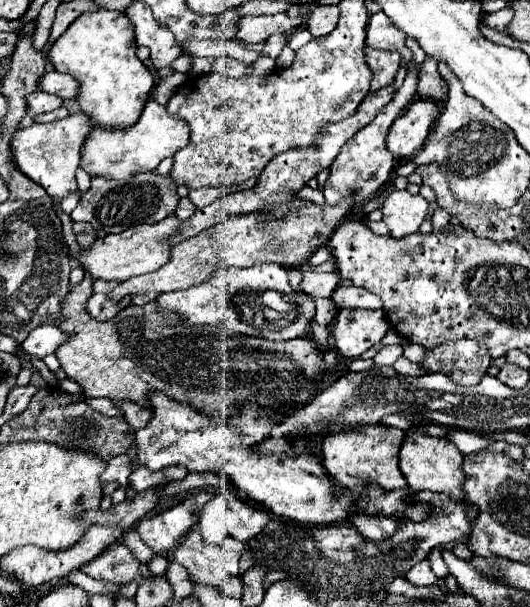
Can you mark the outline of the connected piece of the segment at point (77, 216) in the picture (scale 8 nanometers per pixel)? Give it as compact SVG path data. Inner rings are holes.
M140 172L128 180L110 180L104 176L92 176L90 190L82 194L80 204L70 214L72 222L90 222L102 234L118 234L130 226L156 224L170 216L178 204L176 184L172 176L160 176L156 172Z

